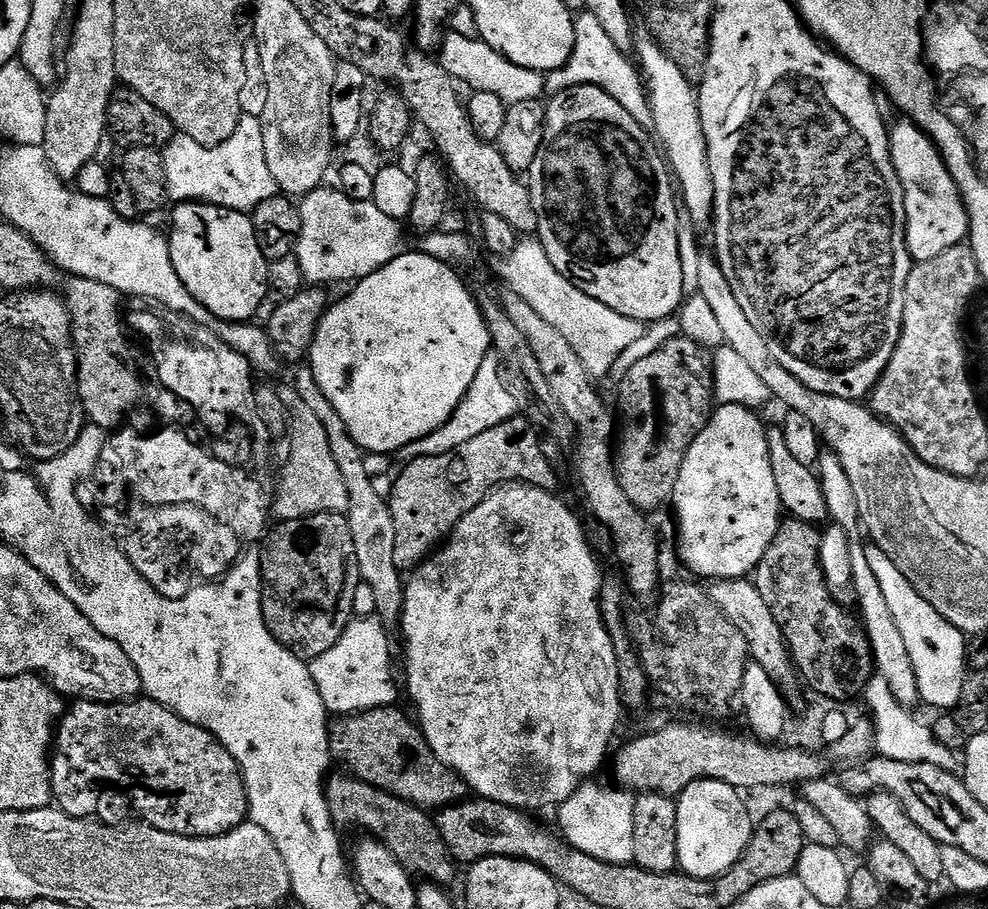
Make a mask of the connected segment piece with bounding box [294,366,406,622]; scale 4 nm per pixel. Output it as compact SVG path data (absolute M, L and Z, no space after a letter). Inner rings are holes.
M306 366L300 372L294 384L294 390L314 410L314 415L318 417L318 422L326 426L326 438L330 438L330 450L334 450L334 462L338 462L338 470L342 470L342 478L346 482L346 490L350 494L348 503L348 525L350 534L354 534L354 550L358 554L358 566L360 567L360 578L363 583L368 584L374 590L374 602L376 603L376 613L379 619L385 622L399 621L404 614L404 586L405 577L400 568L394 562L394 518L389 501L380 497L380 492L376 489L376 484L372 481L372 476L368 473L368 464L364 449L350 438L350 430L346 430L346 422L338 418L338 410L322 394L322 386L314 378L312 368Z

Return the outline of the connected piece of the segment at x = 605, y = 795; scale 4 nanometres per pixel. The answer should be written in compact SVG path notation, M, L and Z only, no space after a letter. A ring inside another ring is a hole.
M585 782L581 784L573 796L571 796L565 804L559 805L560 812L560 828L565 840L574 845L578 850L582 850L582 854L590 854L594 858L598 858L602 862L614 862L615 864L630 864L634 858L634 810L636 809L636 796L631 791L625 790L623 787L615 786L616 788L607 788L604 784L592 784L596 782Z

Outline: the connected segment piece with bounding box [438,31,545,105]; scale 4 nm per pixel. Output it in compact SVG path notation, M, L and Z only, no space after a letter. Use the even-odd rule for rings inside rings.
M449 31L439 45L438 59L453 80L461 85L469 84L472 92L498 94L498 98L502 98L507 105L540 100L545 95L545 73L535 72L510 62L498 50L491 48L485 40L464 38L456 32Z

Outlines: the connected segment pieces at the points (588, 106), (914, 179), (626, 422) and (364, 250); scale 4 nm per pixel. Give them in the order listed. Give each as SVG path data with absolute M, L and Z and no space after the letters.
M575 84L572 88L555 93L549 100L552 101L547 101L546 104L548 123L544 130L544 145L538 150L538 158L534 158L534 166L530 166L530 170L526 173L526 183L536 215L538 239L540 245L546 250L550 262L554 262L554 270L558 270L558 274L574 282L574 286L578 286L582 294L602 302L602 306L610 306L610 310L618 310L618 314L623 316L675 317L678 312L678 302L683 301L686 296L683 292L682 258L678 250L682 214L678 209L678 196L674 191L674 180L670 175L669 165L657 141L650 135L649 129L634 122L634 118L630 118L630 114L626 114L626 110L618 106L618 102L609 92L593 84Z
M911 120L901 121L901 124L891 125L888 141L900 183L909 193L916 192L916 204L908 202L904 206L908 219L904 233L908 239L908 253L915 263L921 264L969 239L968 211L936 143Z
M677 338L666 342L649 357L644 357L640 362L635 363L624 380L618 384L620 412L618 408L618 443L615 445L614 452L618 457L620 481L622 482L622 490L626 490L626 498L630 498L630 502L634 502L634 506L645 514L652 514L655 508L662 507L664 503L667 505L671 501L673 494L676 493L676 483L678 482L678 474L682 470L682 462L686 462L690 446L696 441L698 434L702 434L702 430L708 425L709 418L712 417L714 411L712 364L713 357L701 344L696 344L693 340Z
M328 187L315 188L298 204L302 218L302 230L294 255L300 261L300 269L305 281L315 281L317 285L324 286L327 285L327 280L332 280L339 272L344 272L346 279L359 282L370 274L374 274L382 266L386 266L393 258L405 251L404 232L400 229L403 228L401 221L390 218L390 214L382 214L382 210L378 210L378 206L371 200L352 200L340 191L339 187Z

